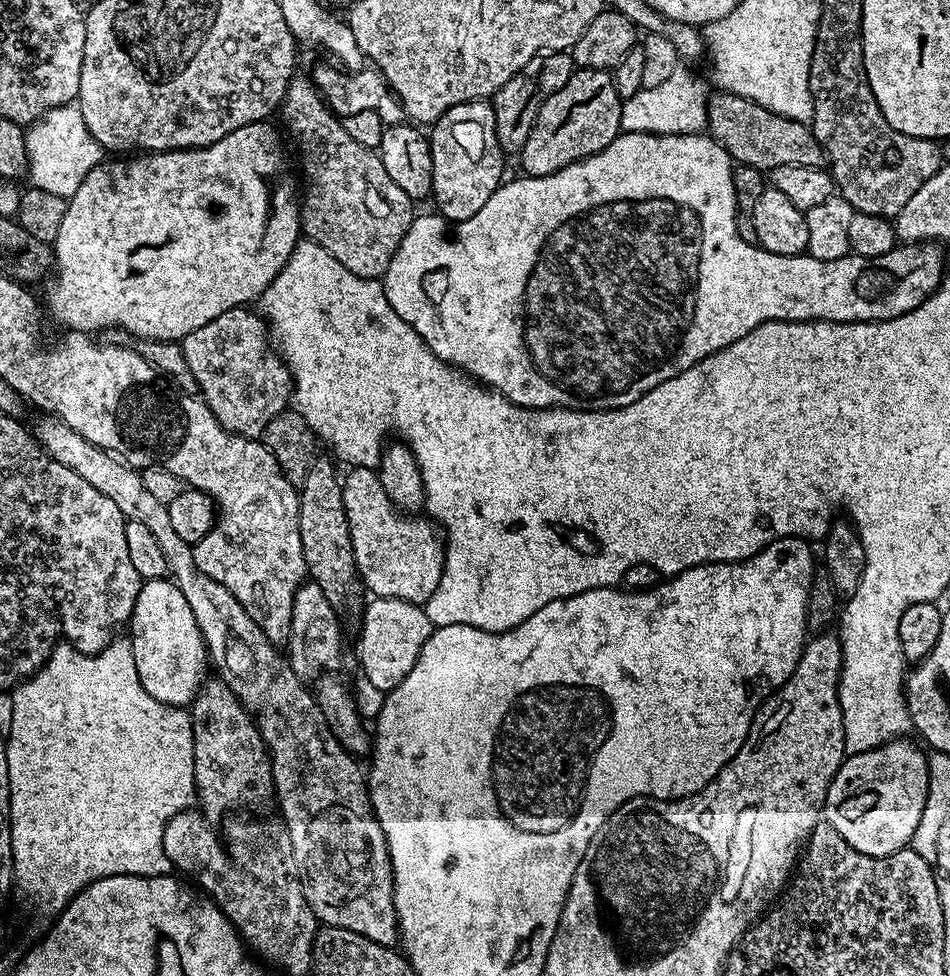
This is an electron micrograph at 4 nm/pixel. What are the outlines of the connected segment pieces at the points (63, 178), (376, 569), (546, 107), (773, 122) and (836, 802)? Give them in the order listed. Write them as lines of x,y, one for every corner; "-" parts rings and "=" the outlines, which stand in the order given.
75,103
63,104
51,108
27,129
26,150
28,151
28,175
31,187
50,190
50,194
58,194
65,198
75,196
78,186
102,162
100,144
90,134
86,126
86,118
82,118
82,110
=
353,467
349,472
352,473
343,477
340,489
342,502
346,506
352,553
365,589
376,598
394,598
423,606
430,594
438,590
444,569
444,545
433,521
428,518
419,520
421,517
416,514
401,514
390,502
390,498
386,498
386,490
382,490
380,477
373,469
=
593,68
573,71
570,82
562,86
538,110
534,130
526,138
526,146
518,153
518,160
526,176
554,174
579,160
598,154
614,138
619,136
622,118
622,101
612,81
611,71
603,72
=
720,90
717,93
717,96
713,95
708,101
706,128
712,139
718,141
732,155
733,161
737,165
771,170
778,166
814,166
818,168
825,163
824,150
814,138
809,125
786,118
782,114
774,114
770,110
766,110
766,106
741,96
735,96
733,92
=
897,738
881,748
859,752
845,759
834,779
828,783
822,816
850,846
854,846
854,850
867,856
889,856
911,845
914,830
918,830
918,822
922,822
927,797
928,761
925,753
920,753
908,738

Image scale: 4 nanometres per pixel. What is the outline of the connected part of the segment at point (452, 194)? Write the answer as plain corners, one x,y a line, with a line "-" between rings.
487,99
467,100
441,114
430,128
432,146
432,195
435,211
449,222
474,218
504,176
505,153
500,151
494,110

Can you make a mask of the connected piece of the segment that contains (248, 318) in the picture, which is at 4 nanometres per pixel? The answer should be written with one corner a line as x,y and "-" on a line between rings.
242,307
218,314
214,322
186,334
182,347
199,395
220,425
239,436
260,438
270,426
270,418
289,407
294,385
280,353
270,343
264,317
248,311
252,310

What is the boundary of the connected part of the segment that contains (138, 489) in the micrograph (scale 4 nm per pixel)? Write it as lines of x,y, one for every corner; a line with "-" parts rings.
45,415
34,427
34,435
40,441
40,447
48,455
53,456
62,466
70,466
74,474
86,478
86,482
96,490
113,499
127,520
142,523
157,539
159,549
166,558
169,575
173,583
179,586
186,602
190,602
190,610
194,610
194,618
198,622
198,630
208,647
208,659
215,675
223,680
224,685
239,698
241,706
247,708
254,717
260,736
268,748
268,756
272,760
272,787
275,799
280,799
280,812
286,830
290,834
290,846
294,850
294,862
300,872
300,881
306,902
316,915
321,925
340,927
364,935
376,943
392,946
398,940
396,907
394,906
394,882
392,881
392,863
386,846
386,838
382,834
382,826
378,826
372,815
372,803
368,797
368,782
365,769
353,753
340,745
340,739
328,728
322,710
316,704
316,697
311,691
304,689
305,681
297,676
292,665
282,655
277,645
246,614
242,602
230,594
230,590
221,583
214,582
206,574
202,574
193,558
193,545
183,541
174,532
171,525
167,505
159,503
151,497
142,486
140,472
128,465
112,453
102,451
86,442
80,434
70,430
55,416

